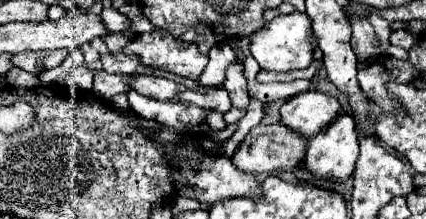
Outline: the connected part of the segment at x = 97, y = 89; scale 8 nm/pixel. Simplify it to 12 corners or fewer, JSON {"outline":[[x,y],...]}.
{"outline":[[102,69],[94,75],[94,95],[112,99],[128,93],[132,75],[110,75]]}

